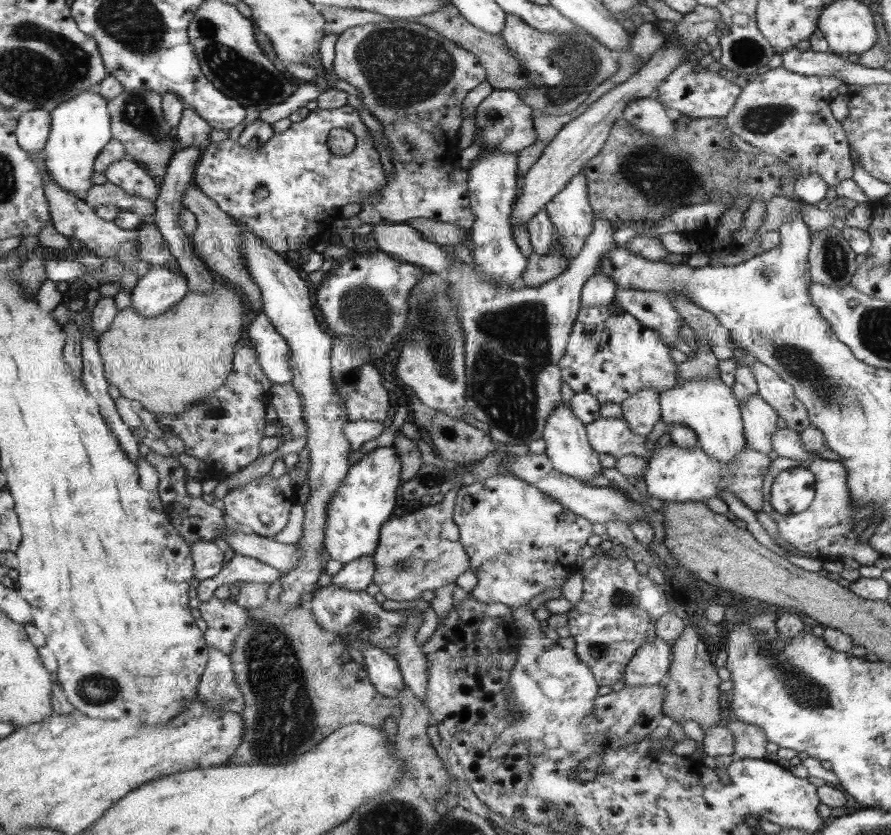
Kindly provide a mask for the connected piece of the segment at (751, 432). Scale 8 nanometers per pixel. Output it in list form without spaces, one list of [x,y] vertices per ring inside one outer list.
[[[758,393],[751,394],[746,400],[740,402],[740,406],[741,419],[743,420],[743,435],[746,440],[745,443],[758,453],[770,454],[773,450],[773,434],[778,430],[776,420],[778,420],[779,415],[776,410],[767,402],[764,402]]]

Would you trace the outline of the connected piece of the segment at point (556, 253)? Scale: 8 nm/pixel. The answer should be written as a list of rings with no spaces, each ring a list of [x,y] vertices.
[[[556,233],[550,253],[538,255],[532,252],[528,256],[528,265],[526,265],[521,279],[526,287],[537,287],[562,274],[568,265]]]

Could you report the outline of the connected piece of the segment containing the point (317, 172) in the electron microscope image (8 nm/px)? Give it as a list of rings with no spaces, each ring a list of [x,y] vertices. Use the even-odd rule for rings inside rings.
[[[346,104],[341,108],[310,111],[301,122],[292,123],[285,132],[275,134],[262,148],[248,150],[236,140],[227,138],[222,142],[208,142],[202,148],[201,160],[197,162],[194,183],[211,198],[228,216],[252,230],[269,247],[281,255],[294,254],[294,250],[314,250],[326,231],[330,231],[335,219],[340,218],[340,208],[346,204],[363,201],[370,193],[385,183],[385,173],[380,155],[370,138],[370,130],[356,108]],[[333,128],[350,131],[356,137],[356,145],[348,156],[334,155],[328,148],[328,133]],[[256,188],[269,190],[265,198],[256,197]]]

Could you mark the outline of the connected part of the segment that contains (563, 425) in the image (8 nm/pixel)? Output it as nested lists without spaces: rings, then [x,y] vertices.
[[[563,402],[547,418],[543,438],[546,441],[545,456],[552,462],[553,468],[564,475],[576,478],[579,482],[592,481],[602,473],[599,454],[592,448],[587,437],[585,424],[566,407]]]

